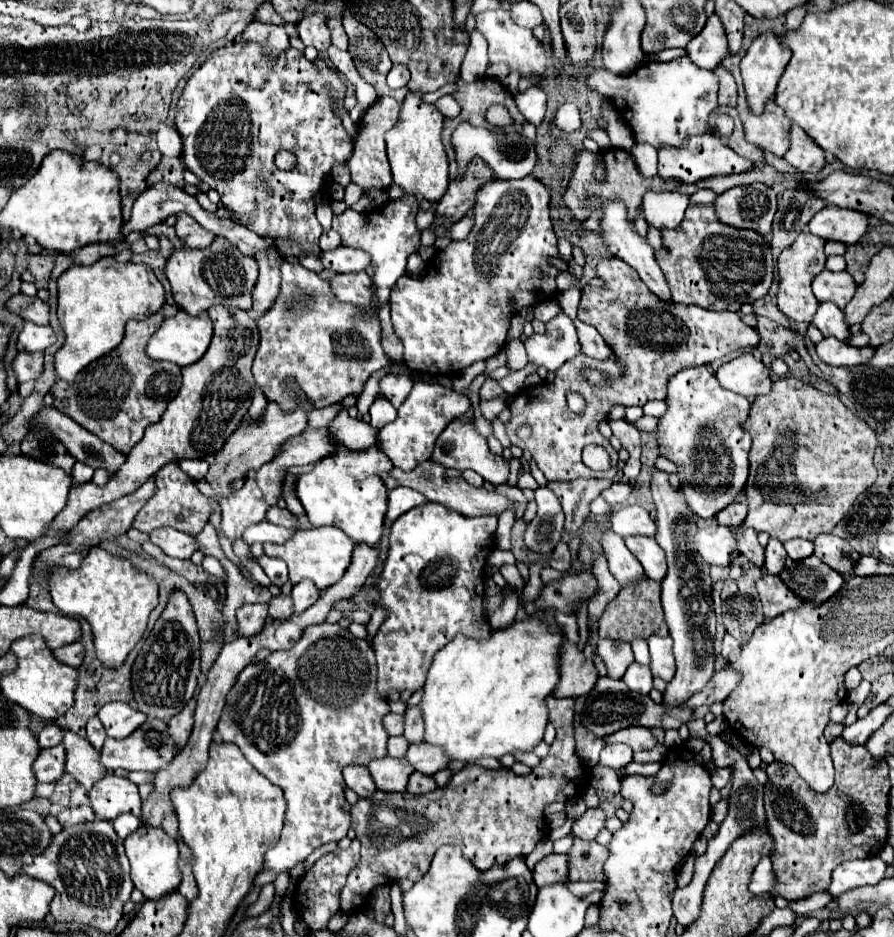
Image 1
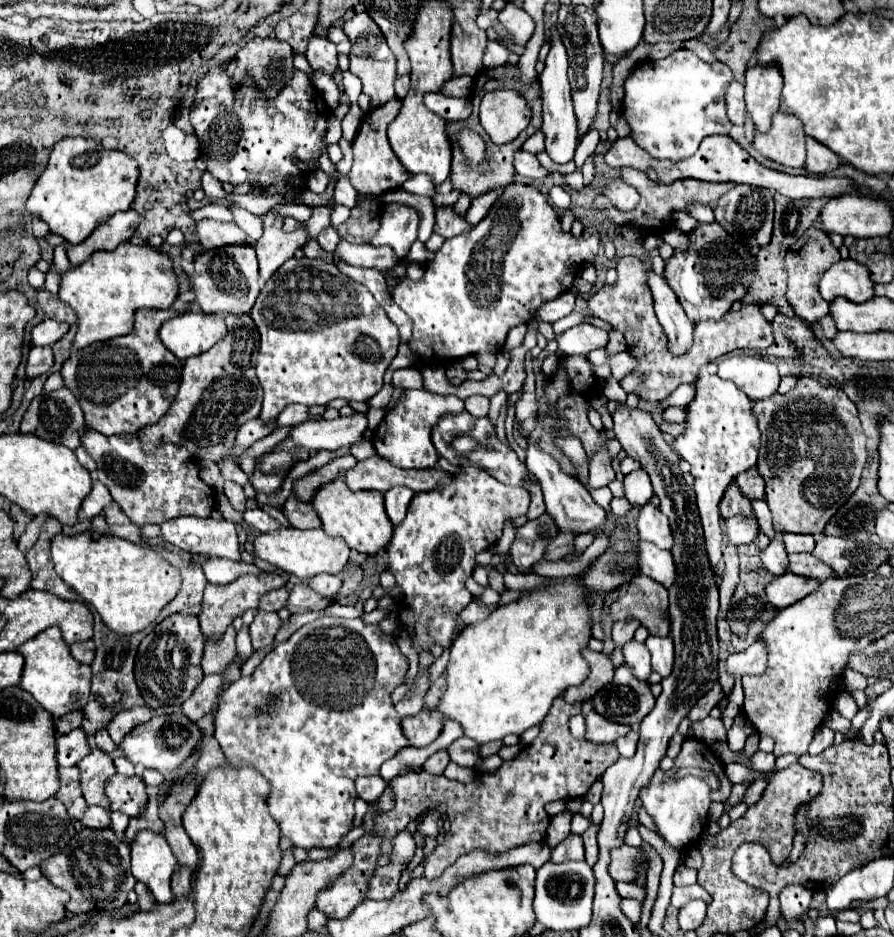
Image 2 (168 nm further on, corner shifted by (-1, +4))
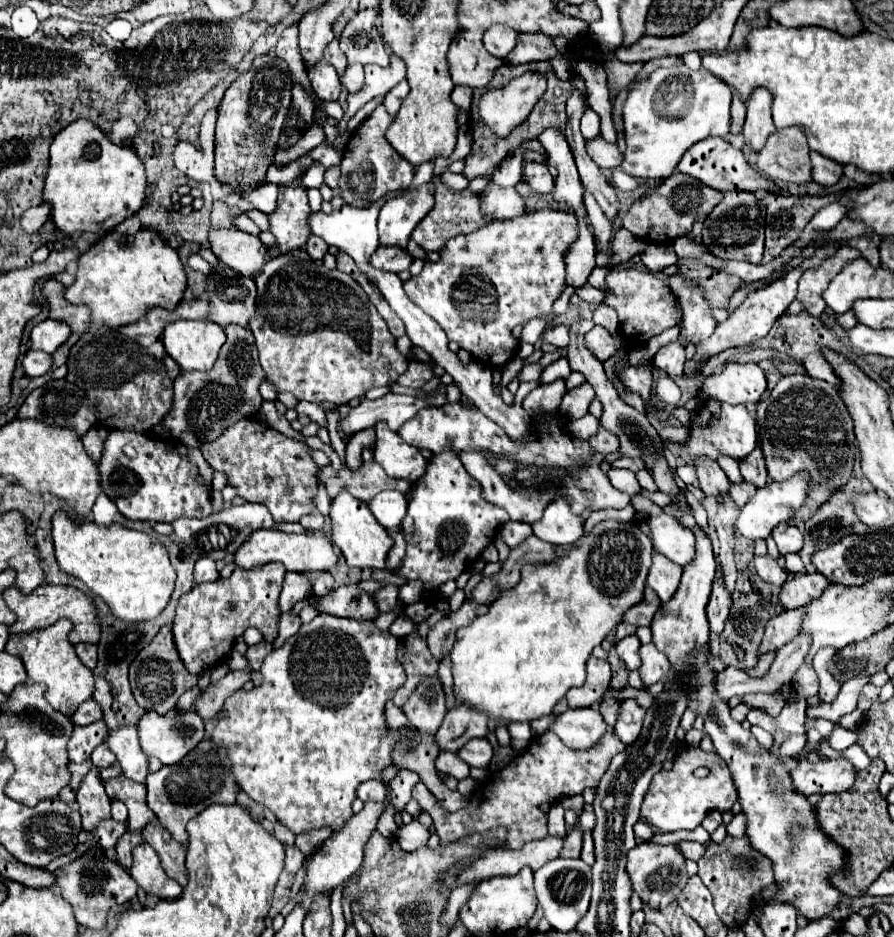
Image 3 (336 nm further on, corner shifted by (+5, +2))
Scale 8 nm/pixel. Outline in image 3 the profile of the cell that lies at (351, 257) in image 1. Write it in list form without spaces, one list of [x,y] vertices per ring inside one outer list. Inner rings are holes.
[[[380,246],[372,258],[370,258],[370,264],[376,266],[378,270],[386,270],[386,272],[402,272],[402,270],[408,270],[410,264],[412,264],[412,256],[398,248],[398,246]]]

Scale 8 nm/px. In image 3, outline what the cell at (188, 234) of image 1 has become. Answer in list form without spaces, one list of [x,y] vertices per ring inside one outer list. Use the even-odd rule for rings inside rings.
[[[210,230],[210,244],[220,262],[240,274],[252,276],[266,262],[266,246],[260,238],[242,230]]]

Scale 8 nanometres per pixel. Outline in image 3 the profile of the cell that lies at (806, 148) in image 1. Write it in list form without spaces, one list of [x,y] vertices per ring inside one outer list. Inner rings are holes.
[[[812,152],[810,154],[812,158],[812,176],[814,176],[814,182],[818,182],[820,186],[834,186],[840,178],[842,178],[842,164],[818,154],[818,152]]]

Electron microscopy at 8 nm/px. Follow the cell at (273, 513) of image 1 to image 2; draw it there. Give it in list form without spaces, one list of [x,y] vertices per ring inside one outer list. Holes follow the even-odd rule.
[[[294,494],[286,500],[284,508],[282,508],[286,520],[290,522],[292,528],[320,528],[320,518],[316,516],[316,512],[312,510],[312,504],[304,504],[300,502]]]

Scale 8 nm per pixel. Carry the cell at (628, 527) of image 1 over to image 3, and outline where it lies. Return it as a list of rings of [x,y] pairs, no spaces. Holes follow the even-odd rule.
[[[662,514],[658,518],[650,518],[650,526],[656,552],[664,554],[668,560],[680,566],[686,566],[694,560],[696,554],[694,532],[686,530],[686,526],[678,522],[678,518]]]

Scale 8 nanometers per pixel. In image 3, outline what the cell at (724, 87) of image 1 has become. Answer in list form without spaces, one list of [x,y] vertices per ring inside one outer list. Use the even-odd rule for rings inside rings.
[[[734,96],[732,98],[732,128],[730,128],[732,134],[740,134],[742,132],[744,116],[746,116],[746,106],[742,104],[740,96]]]

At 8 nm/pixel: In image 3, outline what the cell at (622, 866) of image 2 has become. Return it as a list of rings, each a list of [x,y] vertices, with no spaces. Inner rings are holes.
[[[644,842],[644,844],[634,846],[628,852],[628,874],[630,874],[630,880],[632,880],[634,892],[638,892],[638,896],[644,902],[648,902],[652,908],[658,908],[658,910],[672,904],[688,882],[686,858],[682,856],[678,844]]]

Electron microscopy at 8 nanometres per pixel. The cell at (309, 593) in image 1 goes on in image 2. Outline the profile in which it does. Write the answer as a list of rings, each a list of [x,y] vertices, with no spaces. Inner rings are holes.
[[[320,574],[320,576],[314,576],[314,578],[308,582],[308,586],[310,586],[316,594],[328,598],[328,596],[332,596],[332,594],[338,592],[338,588],[340,588],[340,576]]]

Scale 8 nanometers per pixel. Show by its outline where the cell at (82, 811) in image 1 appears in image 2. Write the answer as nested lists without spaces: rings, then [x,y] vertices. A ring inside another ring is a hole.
[[[88,806],[84,816],[80,818],[80,822],[88,828],[108,828],[110,826],[110,816],[100,806]]]

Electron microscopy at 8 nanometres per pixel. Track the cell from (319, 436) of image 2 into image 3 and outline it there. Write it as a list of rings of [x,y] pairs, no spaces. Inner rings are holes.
[[[390,392],[380,400],[362,400],[356,408],[352,408],[348,418],[342,422],[342,430],[346,436],[352,436],[358,430],[376,426],[378,422],[386,422],[390,430],[396,432],[418,410],[442,404],[446,404],[446,392],[436,392],[426,396]]]

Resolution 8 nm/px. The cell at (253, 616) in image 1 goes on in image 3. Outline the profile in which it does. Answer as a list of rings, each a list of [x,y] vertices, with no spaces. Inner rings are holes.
[[[288,572],[286,580],[284,580],[284,588],[280,594],[280,608],[282,612],[292,610],[292,606],[304,598],[312,596],[312,584],[308,580],[306,574],[296,574],[296,572]]]

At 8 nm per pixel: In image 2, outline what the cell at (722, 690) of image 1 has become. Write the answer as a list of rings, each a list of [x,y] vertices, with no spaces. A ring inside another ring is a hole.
[[[754,642],[744,652],[736,652],[726,660],[726,672],[734,678],[744,674],[764,674],[766,670],[766,650],[764,644]]]

